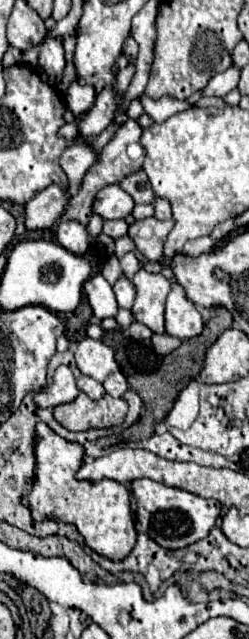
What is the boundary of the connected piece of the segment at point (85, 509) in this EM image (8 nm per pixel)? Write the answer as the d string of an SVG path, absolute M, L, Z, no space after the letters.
M43 422L35 426L35 458L37 474L33 488L27 496L21 498L21 504L31 510L31 518L71 524L79 530L85 544L99 556L105 556L113 562L123 560L137 540L129 490L115 480L103 480L103 486L75 480L75 472L83 460L83 446L67 442Z

